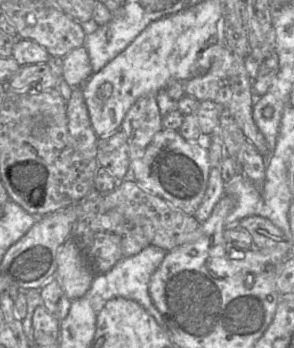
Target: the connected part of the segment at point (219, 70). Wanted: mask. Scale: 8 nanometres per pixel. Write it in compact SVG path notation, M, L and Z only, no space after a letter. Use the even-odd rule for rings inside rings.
M227 45L221 48L214 56L208 71L198 77L184 82L185 95L198 101L211 100L220 108L227 109L236 124L242 130L245 138L251 142L257 151L265 158L270 156L267 142L253 121L254 92L251 85L251 76L244 59L232 52Z

